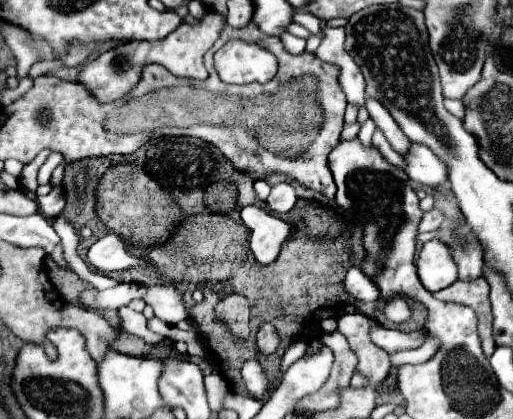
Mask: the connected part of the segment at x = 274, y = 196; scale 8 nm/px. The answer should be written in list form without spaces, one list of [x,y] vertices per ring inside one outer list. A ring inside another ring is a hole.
[[[277,184],[271,188],[271,194],[267,198],[267,206],[271,212],[277,212],[277,214],[285,214],[289,212],[297,202],[297,196],[295,196],[295,190],[291,184]]]

